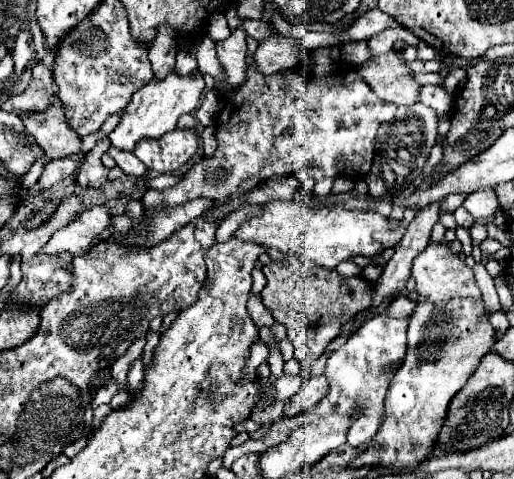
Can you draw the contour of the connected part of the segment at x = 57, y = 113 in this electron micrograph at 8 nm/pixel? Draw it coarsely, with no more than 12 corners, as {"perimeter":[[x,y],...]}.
{"perimeter":[[65,105],[19,119],[47,161],[80,153]]}

